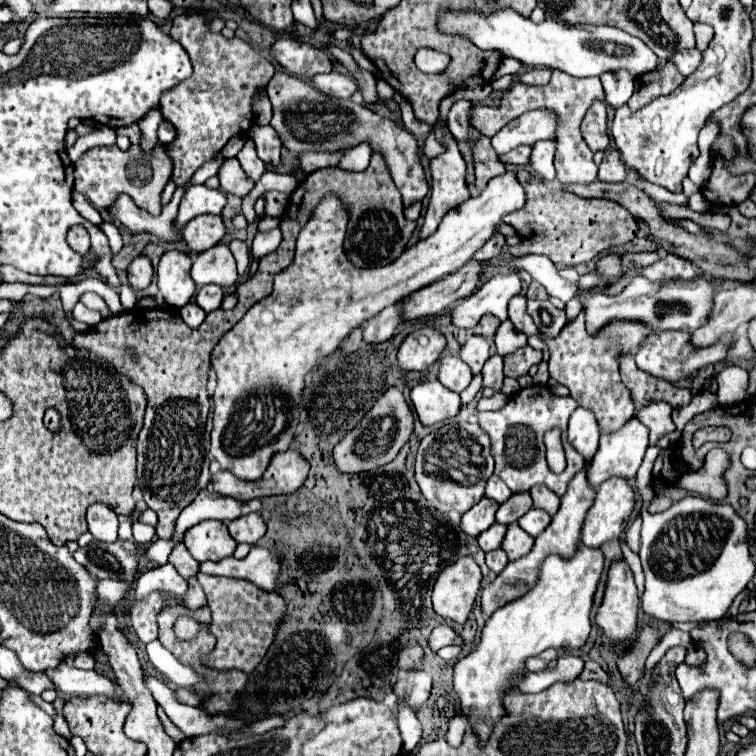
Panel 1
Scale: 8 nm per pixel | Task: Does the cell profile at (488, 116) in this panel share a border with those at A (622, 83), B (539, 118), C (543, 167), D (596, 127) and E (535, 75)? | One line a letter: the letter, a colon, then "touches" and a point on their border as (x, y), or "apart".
A: touches (602, 88)
B: touches (529, 111)
C: touches (553, 159)
D: touches (581, 123)
E: touches (535, 85)

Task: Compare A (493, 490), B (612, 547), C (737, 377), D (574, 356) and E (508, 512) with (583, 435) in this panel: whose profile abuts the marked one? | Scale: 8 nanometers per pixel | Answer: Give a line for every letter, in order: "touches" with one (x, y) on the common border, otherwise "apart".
A: apart
B: apart
C: apart
D: touches (593, 414)
E: apart

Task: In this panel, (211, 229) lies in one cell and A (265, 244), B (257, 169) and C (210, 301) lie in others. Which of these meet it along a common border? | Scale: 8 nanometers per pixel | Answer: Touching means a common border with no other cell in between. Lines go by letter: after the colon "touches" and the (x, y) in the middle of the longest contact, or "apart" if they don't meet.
A: apart
B: apart
C: apart

